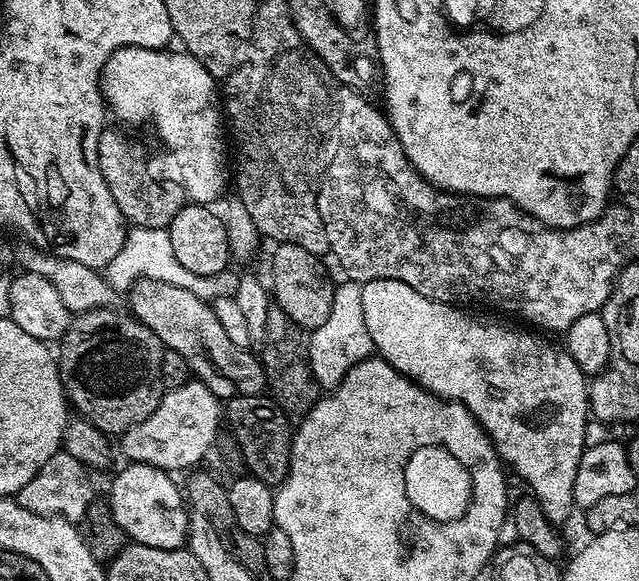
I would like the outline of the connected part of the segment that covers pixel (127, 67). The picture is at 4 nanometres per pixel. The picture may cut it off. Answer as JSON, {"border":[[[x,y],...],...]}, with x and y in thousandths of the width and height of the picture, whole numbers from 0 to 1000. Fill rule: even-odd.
{"border":[[[194,79],[178,90],[167,103],[167,110],[158,119],[158,162],[164,167],[164,181],[189,210],[203,210],[205,215],[214,217],[219,210],[239,210],[239,217],[246,222],[249,236],[258,243],[261,256],[271,263],[271,272],[277,277],[277,293],[280,312],[290,322],[290,330],[294,346],[302,351],[333,351],[333,346],[344,337],[352,327],[352,318],[360,318],[362,313],[362,272],[355,263],[355,231],[349,222],[349,182],[343,174],[343,148],[341,143],[330,131],[330,124],[324,124],[324,117],[318,117],[315,102],[294,90],[282,90],[275,93],[271,83],[260,83],[257,86],[238,86],[236,83],[218,83],[216,79]]]}

